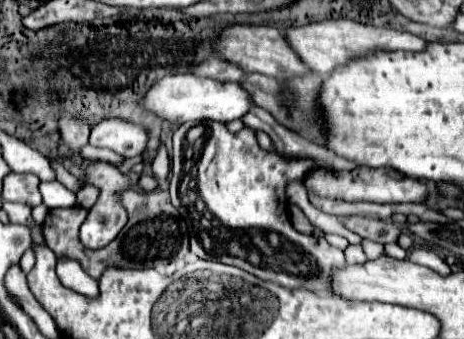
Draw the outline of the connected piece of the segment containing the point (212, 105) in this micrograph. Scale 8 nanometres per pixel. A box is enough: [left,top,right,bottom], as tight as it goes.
[142,75,252,125]

